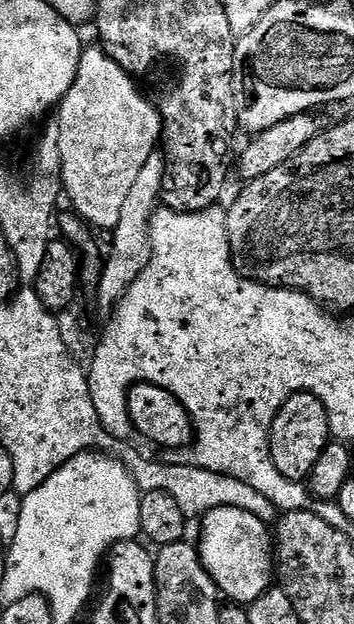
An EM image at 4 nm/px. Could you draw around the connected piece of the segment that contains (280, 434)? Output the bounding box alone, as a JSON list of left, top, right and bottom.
[268,392,331,481]

